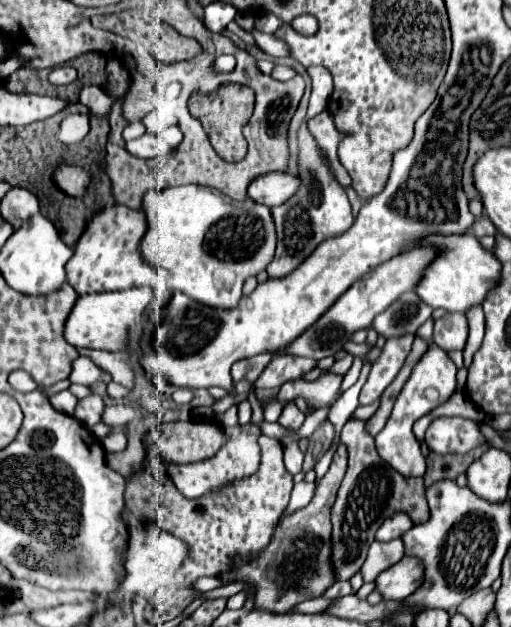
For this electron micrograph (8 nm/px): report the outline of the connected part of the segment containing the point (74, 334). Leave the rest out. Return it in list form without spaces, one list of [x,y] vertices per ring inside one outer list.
[[[168,276],[164,278],[152,278],[146,286],[134,286],[126,290],[106,290],[102,294],[86,294],[80,296],[64,324],[64,338],[74,348],[96,348],[96,350],[108,350],[118,352],[126,346],[126,336],[130,324],[136,320],[136,316],[144,316],[144,312],[138,314],[140,308],[150,306],[158,300],[158,304],[164,304],[172,297],[173,291],[168,288]]]

